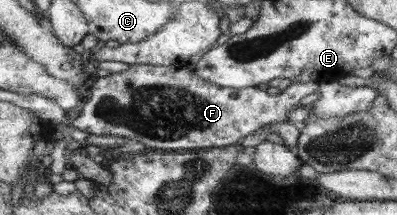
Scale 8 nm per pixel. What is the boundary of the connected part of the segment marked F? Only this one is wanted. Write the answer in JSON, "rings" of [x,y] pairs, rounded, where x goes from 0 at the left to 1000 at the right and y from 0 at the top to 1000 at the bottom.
{"rings":[[[340,298],[327,302],[315,330],[262,363],[237,363],[222,451],[202,498],[202,530],[179,563],[179,581],[249,633],[312,633],[348,651],[383,698],[463,702],[584,684],[620,633],[645,619],[657,591],[723,558],[728,521],[763,498],[753,474],[783,428],[798,428],[804,405],[806,391],[793,381],[733,386],[715,423],[688,442],[647,405],[597,419],[597,409],[562,409],[552,391],[531,391],[501,358],[489,316],[471,307]]]}

